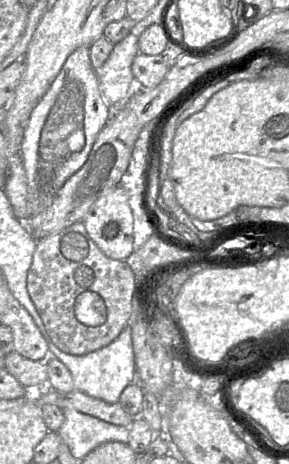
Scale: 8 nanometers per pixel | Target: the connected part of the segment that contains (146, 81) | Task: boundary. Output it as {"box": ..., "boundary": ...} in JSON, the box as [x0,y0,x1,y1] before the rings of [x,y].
{"box":[132,53,170,89],"boundary":[[[139,53],[132,63],[132,73],[137,88],[152,89],[158,86],[170,67],[161,55],[149,56]]]}

